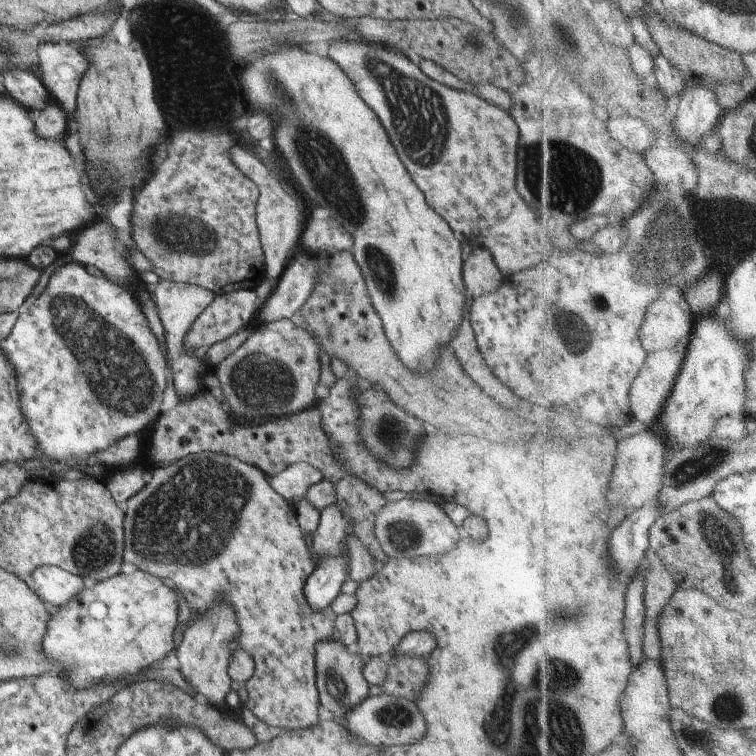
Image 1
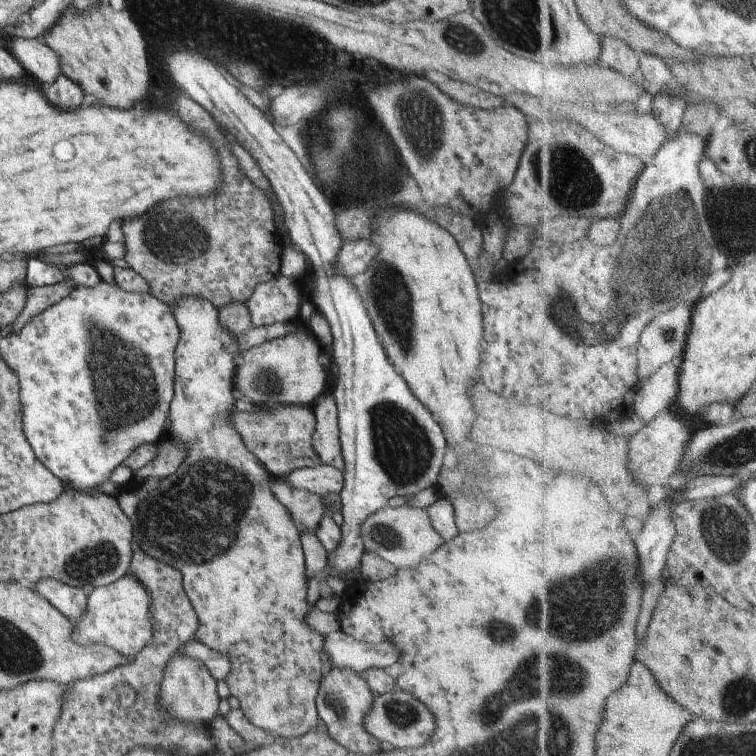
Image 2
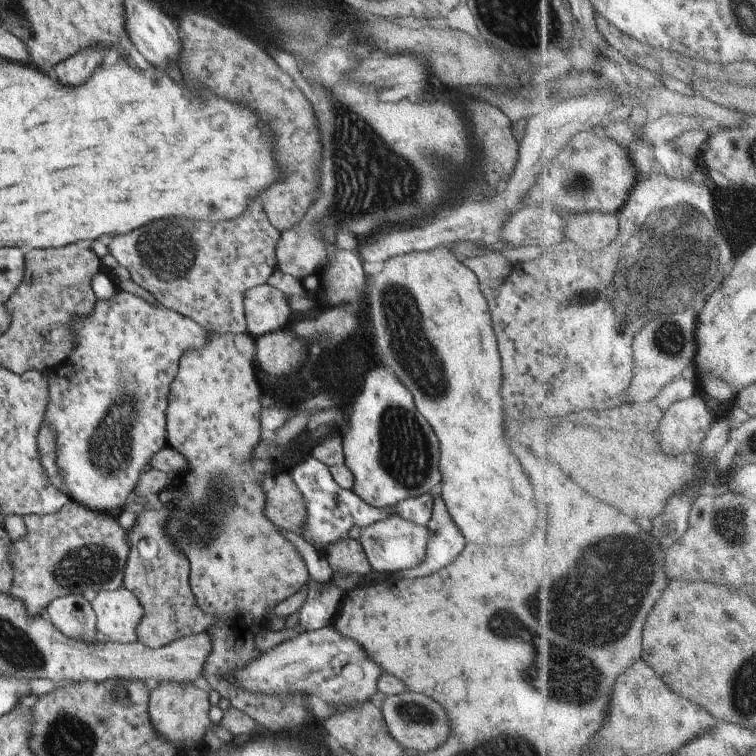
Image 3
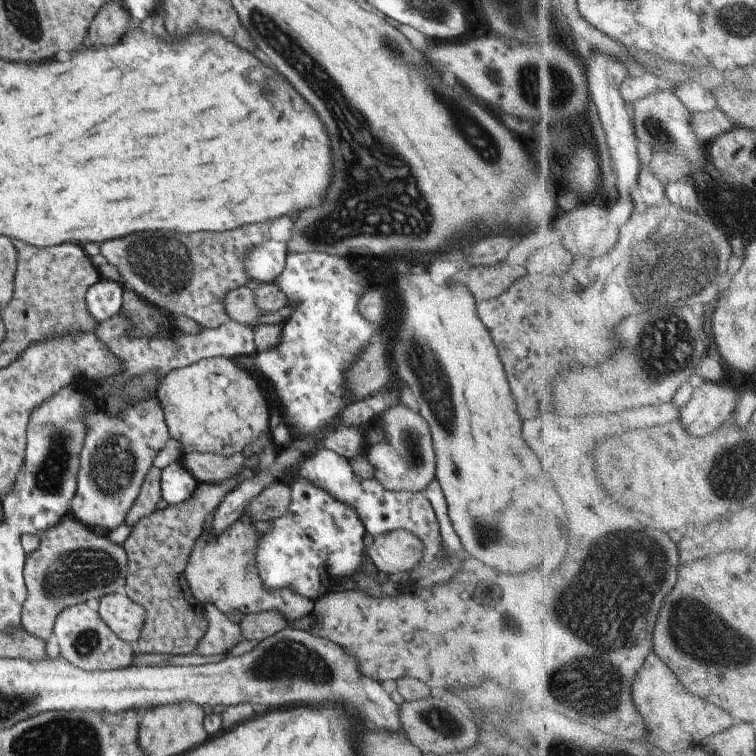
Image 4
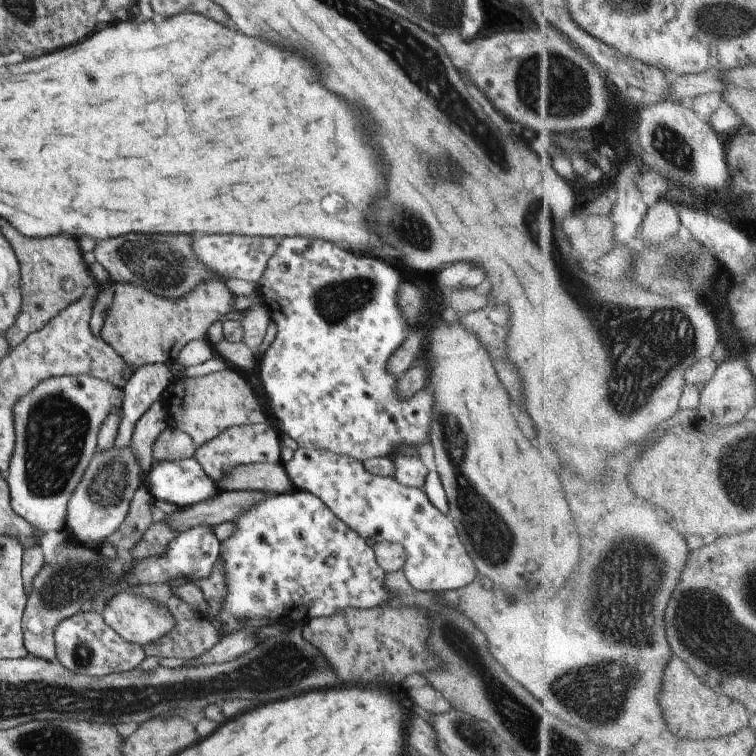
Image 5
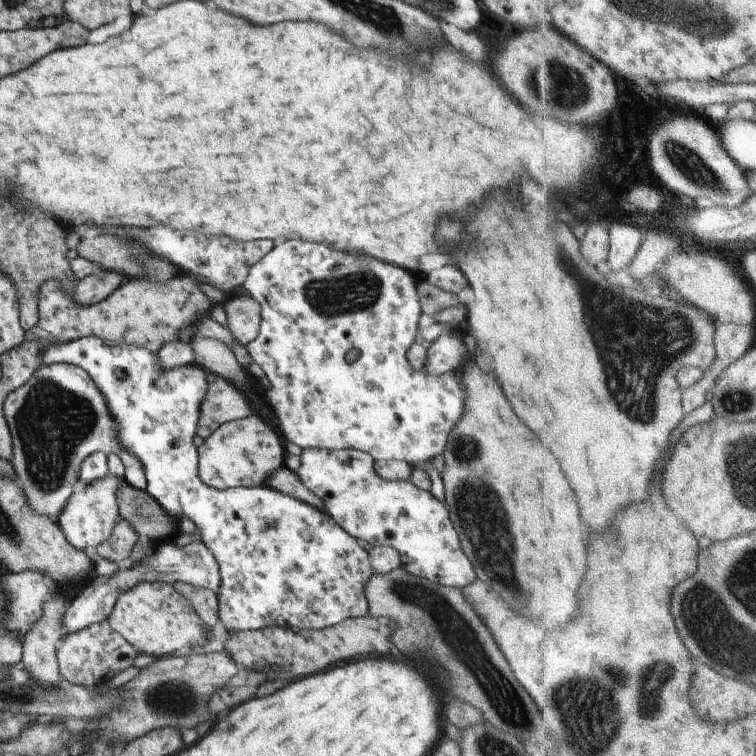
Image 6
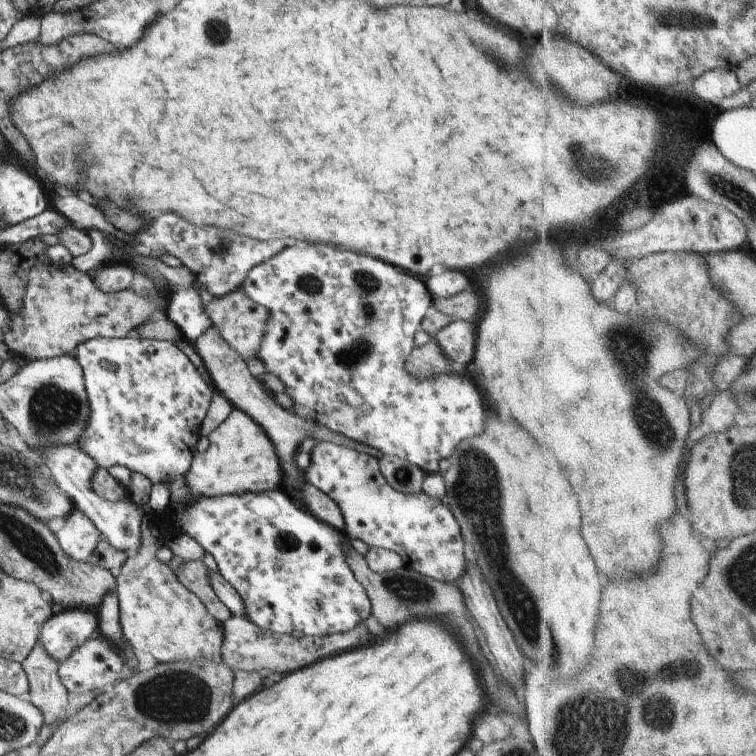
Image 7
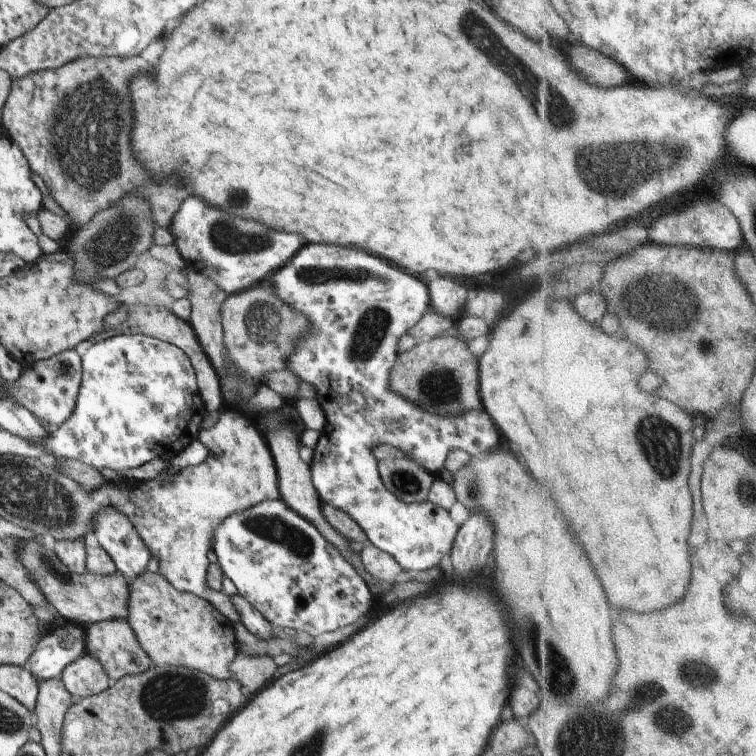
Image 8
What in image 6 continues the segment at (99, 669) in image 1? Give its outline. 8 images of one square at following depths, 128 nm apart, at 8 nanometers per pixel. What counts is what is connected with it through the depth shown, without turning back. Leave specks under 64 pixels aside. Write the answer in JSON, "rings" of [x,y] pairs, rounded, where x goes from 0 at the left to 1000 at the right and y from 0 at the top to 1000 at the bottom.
{"rings":[[[185,771],[163,783],[152,796],[143,825],[157,836],[185,865],[217,872],[235,865],[258,862],[274,852],[283,833],[258,810],[250,795],[217,771]]]}

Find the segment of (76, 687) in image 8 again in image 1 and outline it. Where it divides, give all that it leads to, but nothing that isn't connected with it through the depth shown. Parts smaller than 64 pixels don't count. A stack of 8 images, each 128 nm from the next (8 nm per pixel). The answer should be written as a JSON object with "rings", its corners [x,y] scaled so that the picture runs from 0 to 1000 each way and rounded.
{"rings":[[[56,747],[29,763],[48,788],[65,796],[67,803],[79,804],[85,798],[106,788],[110,765],[71,747]]]}

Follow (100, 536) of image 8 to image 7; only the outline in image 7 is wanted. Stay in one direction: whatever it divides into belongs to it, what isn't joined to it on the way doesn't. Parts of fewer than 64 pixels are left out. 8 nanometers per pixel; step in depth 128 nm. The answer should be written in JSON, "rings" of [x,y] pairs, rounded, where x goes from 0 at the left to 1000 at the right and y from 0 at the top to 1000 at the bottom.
{"rings":[[[95,589],[75,591],[49,591],[45,594],[57,608],[60,623],[75,640],[75,646],[87,655],[126,693],[138,713],[149,724],[163,728],[167,733],[177,733],[187,718],[187,690],[189,677],[175,661],[169,665],[142,663],[132,659],[122,646],[122,634],[132,619],[131,614],[108,594]]]}

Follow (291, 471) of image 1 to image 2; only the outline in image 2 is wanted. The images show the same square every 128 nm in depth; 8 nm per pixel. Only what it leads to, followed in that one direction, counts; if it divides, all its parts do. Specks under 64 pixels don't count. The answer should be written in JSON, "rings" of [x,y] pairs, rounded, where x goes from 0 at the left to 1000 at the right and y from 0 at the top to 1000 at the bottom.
{"rings":[[[439,615],[394,618],[377,631],[368,634],[388,647],[405,647],[425,657],[434,652],[447,652],[456,638],[455,626]]]}

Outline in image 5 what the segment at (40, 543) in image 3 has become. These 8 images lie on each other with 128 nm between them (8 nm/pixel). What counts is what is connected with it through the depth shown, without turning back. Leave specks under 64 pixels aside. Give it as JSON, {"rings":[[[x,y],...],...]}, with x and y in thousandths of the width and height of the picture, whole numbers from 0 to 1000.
{"rings":[[[91,709],[73,725],[74,741],[69,746],[57,746],[44,767],[41,782],[36,788],[36,798],[30,810],[29,833],[30,849],[37,862],[50,870],[70,874],[73,861],[73,831],[82,820],[99,813],[108,799],[119,795],[139,776],[151,774],[161,766],[175,751],[175,738],[164,731],[146,741],[132,730],[132,724],[118,724]]]}

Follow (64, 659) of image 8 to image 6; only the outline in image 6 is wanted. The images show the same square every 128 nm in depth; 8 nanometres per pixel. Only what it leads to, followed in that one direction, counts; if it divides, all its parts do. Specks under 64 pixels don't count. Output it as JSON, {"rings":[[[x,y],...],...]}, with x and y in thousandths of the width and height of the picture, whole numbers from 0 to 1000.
{"rings":[[[258,712],[251,720],[238,722],[228,713],[217,714],[208,720],[206,725],[189,739],[177,742],[172,739],[168,745],[149,759],[142,763],[127,763],[118,775],[114,775],[95,796],[89,802],[83,812],[86,839],[108,833],[122,824],[142,820],[155,791],[168,780],[176,779],[185,771],[246,771],[258,776],[282,780],[286,786],[292,774],[290,761],[290,746],[284,735],[270,716]]]}

